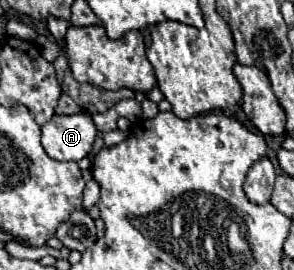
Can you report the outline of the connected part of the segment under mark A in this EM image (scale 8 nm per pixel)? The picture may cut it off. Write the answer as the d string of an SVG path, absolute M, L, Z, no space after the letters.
M54 115L42 127L42 147L56 161L80 161L92 153L98 137L90 115Z

